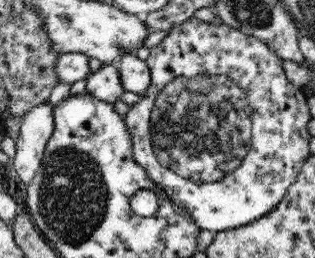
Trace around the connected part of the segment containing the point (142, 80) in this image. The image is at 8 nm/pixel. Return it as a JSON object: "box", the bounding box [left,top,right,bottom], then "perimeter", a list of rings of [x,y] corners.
{"box":[117,54,151,95],"perimeter":[[[125,54],[117,63],[124,91],[143,95],[149,87],[151,72],[146,61],[135,54]]]}

